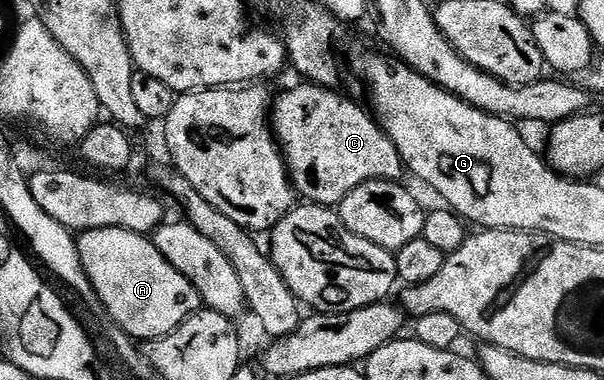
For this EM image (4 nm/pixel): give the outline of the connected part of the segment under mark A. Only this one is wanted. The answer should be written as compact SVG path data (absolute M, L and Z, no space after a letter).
M122 228L85 230L76 238L82 268L104 306L133 340L161 338L178 328L202 303L194 284L158 252L151 237Z

